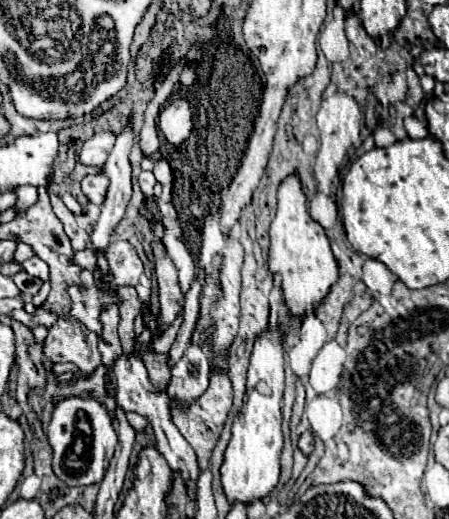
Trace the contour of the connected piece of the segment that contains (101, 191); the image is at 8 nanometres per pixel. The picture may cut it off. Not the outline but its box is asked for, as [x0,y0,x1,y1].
[81,171,109,205]

